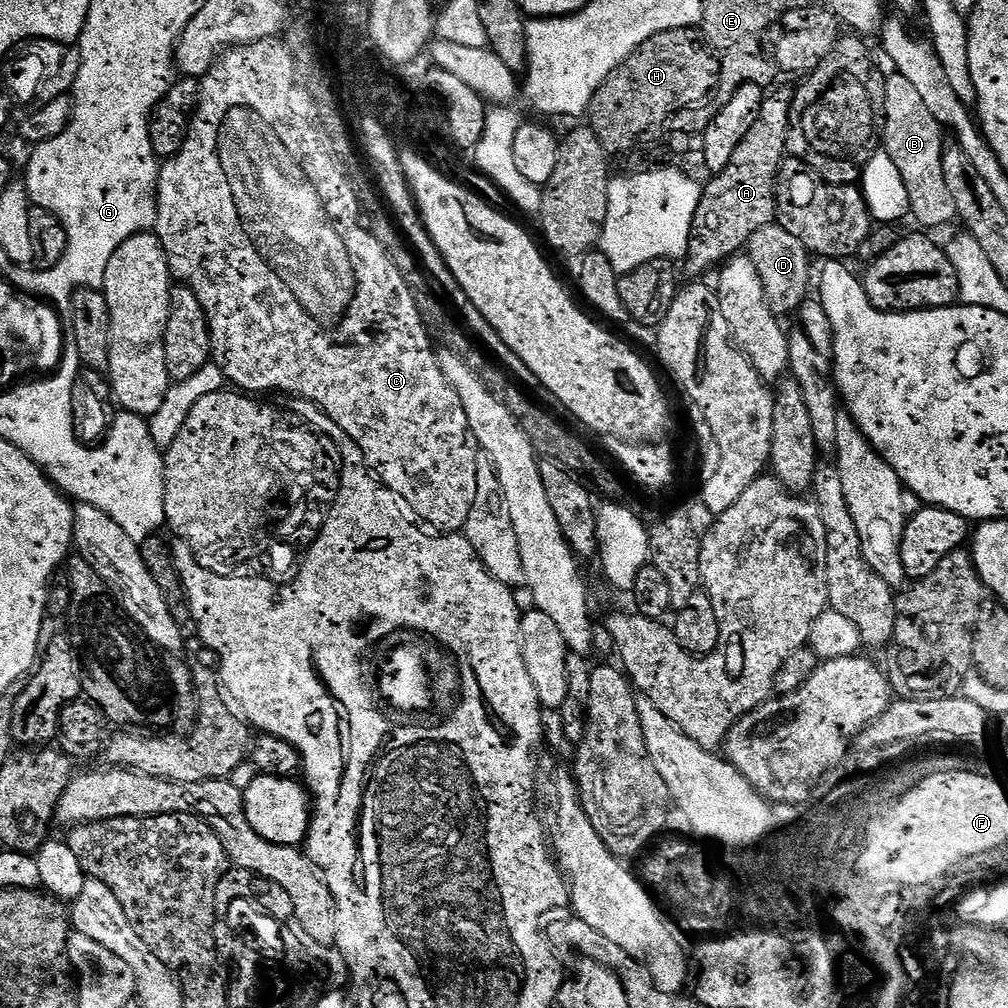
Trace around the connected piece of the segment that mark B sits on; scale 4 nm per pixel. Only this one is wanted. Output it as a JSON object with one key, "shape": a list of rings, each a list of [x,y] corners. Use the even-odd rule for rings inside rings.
{"shape":[[[892,74],[884,82],[884,126],[882,129],[883,151],[894,158],[902,182],[906,182],[906,194],[910,194],[908,211],[911,219],[921,224],[921,229],[940,228],[957,219],[954,197],[946,186],[942,174],[942,154],[946,147],[945,129],[941,127],[921,95],[909,79]]]}

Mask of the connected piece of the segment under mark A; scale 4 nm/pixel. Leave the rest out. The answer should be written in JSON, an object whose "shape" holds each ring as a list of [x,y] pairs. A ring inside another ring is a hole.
{"shape":[[[791,91],[780,92],[777,96],[765,95],[762,110],[758,110],[754,126],[750,126],[738,150],[734,150],[730,166],[715,173],[711,177],[712,181],[703,185],[692,223],[688,254],[682,261],[683,275],[685,272],[692,276],[688,278],[703,277],[700,276],[703,272],[723,265],[725,260],[737,255],[747,245],[749,238],[762,230],[762,226],[775,221],[776,176],[786,159],[792,98]]]}

